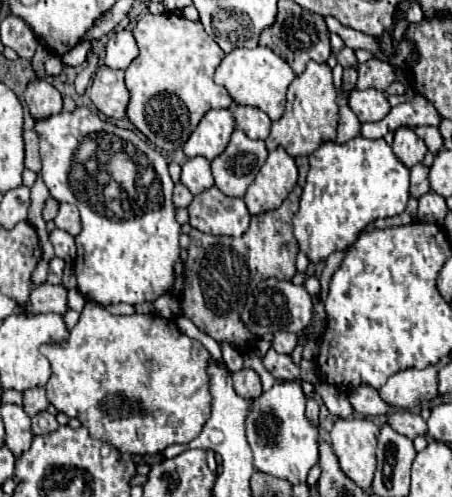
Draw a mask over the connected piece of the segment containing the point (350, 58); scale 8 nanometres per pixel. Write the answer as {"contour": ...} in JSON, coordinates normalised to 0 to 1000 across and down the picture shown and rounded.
{"contour":[[[761,93],[761,97],[752,97],[748,105],[739,105],[739,113],[743,113],[748,129],[761,133],[761,137],[765,137],[765,133],[783,133],[783,137],[792,133],[792,121],[788,121],[779,97],[765,97],[765,93]]]}

